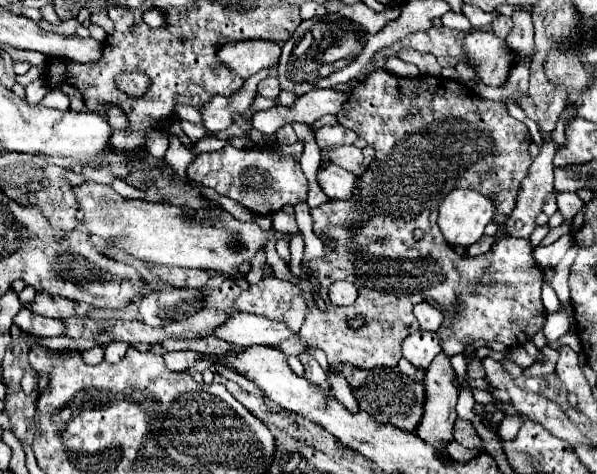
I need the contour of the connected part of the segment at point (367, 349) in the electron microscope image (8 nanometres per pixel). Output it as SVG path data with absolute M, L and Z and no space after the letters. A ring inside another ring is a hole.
M374 72L358 88L352 90L350 102L352 106L344 114L338 114L338 122L362 136L368 142L368 146L376 150L376 160L374 164L370 164L368 172L362 178L358 178L360 190L354 194L354 198L328 200L326 204L310 210L314 232L318 236L332 238L338 250L326 250L324 258L310 260L302 268L306 274L312 274L312 280L304 280L298 284L302 288L304 298L312 304L312 312L308 314L300 330L302 340L316 348L322 348L328 356L330 368L334 368L336 364L352 364L360 370L396 366L400 360L402 340L418 330L418 322L412 314L412 308L422 300L434 300L444 306L450 306L456 300L462 302L460 316L446 318L440 328L442 350L448 356L462 354L466 346L478 340L496 340L506 344L508 348L522 346L528 340L532 340L538 332L544 330L548 312L541 300L544 272L536 265L536 260L532 256L532 246L515 246L530 245L530 240L504 235L492 246L492 252L472 260L456 254L450 246L446 246L446 240L438 230L438 204L454 188L472 188L486 196L496 194L496 202L516 202L520 182L526 178L528 168L532 164L532 156L528 154L526 124L512 118L502 102L480 98L478 94L470 92L464 84L442 76L420 74L416 78L398 78L388 72ZM408 108L418 108L418 112L410 114ZM414 228L424 230L422 240L414 240ZM486 266L492 272L496 272L494 288L476 286L476 280ZM336 280L348 280L358 288L358 298L352 306L342 308L328 300L328 288ZM314 286L318 286L322 298L328 304L326 314L320 312L318 306L312 302ZM354 316L362 316L364 320L358 332L350 328L348 322Z

